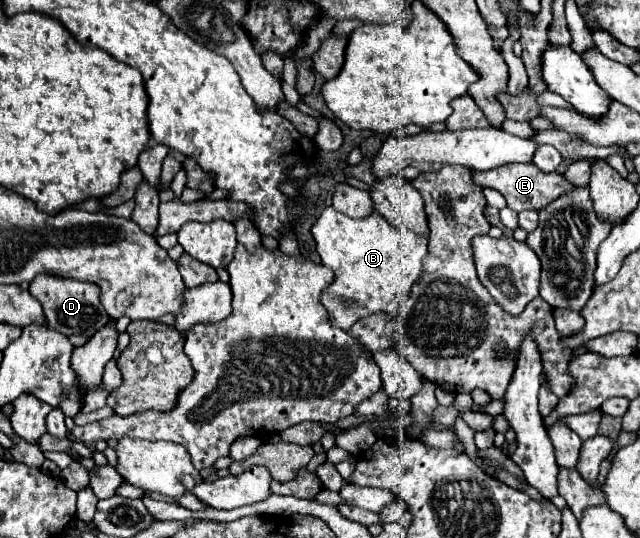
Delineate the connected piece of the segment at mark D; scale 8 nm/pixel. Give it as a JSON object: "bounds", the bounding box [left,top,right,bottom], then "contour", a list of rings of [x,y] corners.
{"bounds":[29,274,109,338],"contour":[[[37,274],[29,286],[29,292],[41,302],[49,328],[53,328],[65,336],[81,334],[81,336],[89,338],[109,322],[109,316],[107,316],[103,304],[99,302],[97,284],[79,282],[73,278],[59,278],[59,276],[51,276],[51,274]]]}

